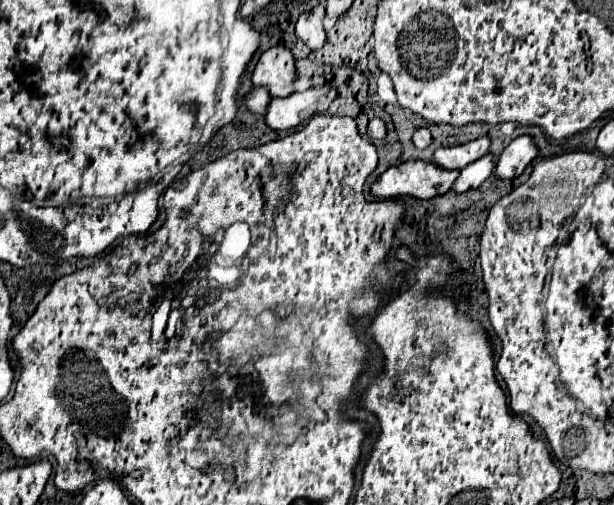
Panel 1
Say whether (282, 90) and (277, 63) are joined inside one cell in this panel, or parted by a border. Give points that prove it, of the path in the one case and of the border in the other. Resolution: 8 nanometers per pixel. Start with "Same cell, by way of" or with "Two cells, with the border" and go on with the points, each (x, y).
Same cell, by way of (274, 77)

